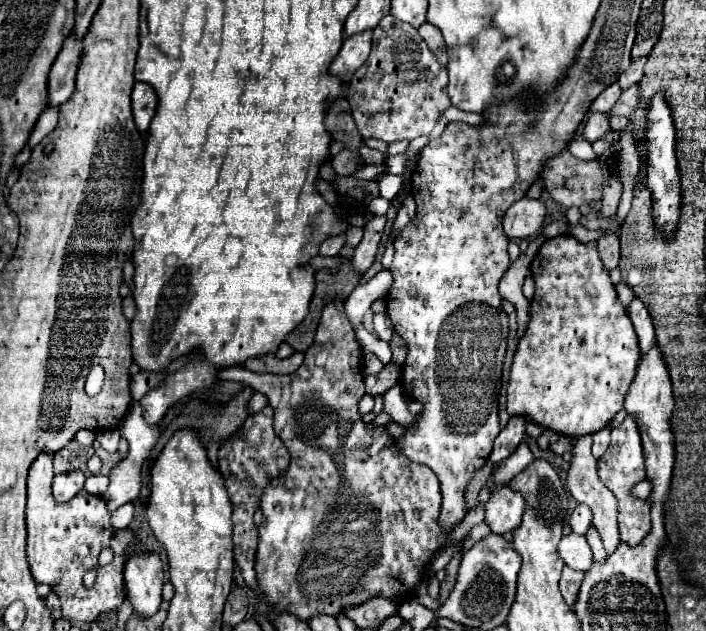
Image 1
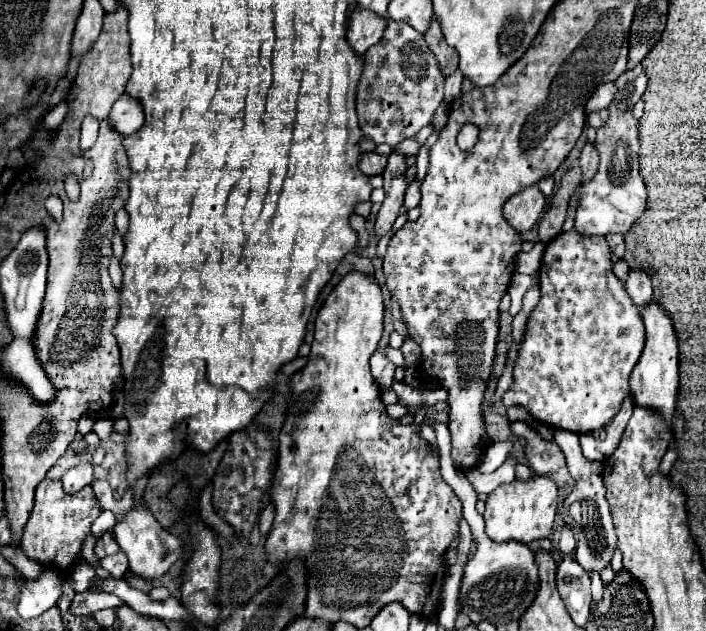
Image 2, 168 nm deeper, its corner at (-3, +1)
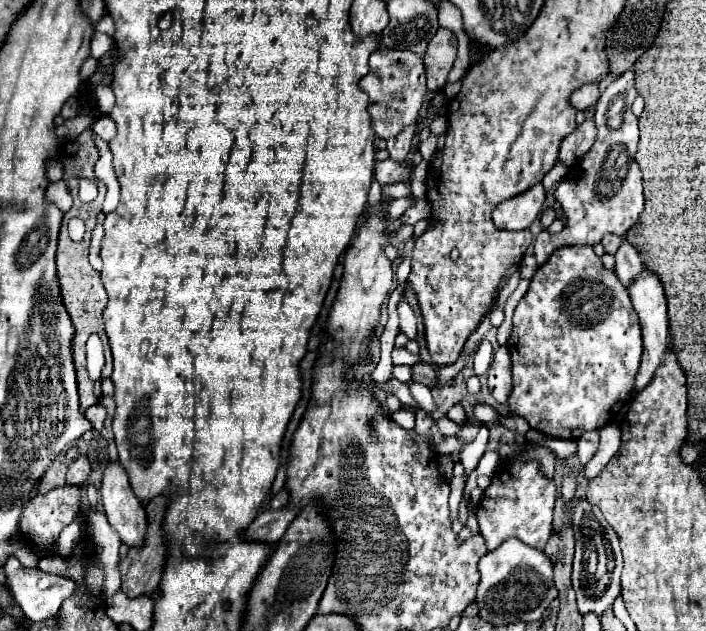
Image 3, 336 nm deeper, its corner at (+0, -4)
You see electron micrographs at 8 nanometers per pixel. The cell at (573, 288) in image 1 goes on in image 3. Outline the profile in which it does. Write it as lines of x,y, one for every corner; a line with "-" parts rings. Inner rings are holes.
568,245
556,249
534,273
528,293
514,311
514,329
508,351
512,355
514,377
508,401
510,411
524,417
532,429
550,437
576,441
584,431
600,429
614,421
634,395
634,379
642,355
642,331
628,291
616,279
616,273
602,265
590,245

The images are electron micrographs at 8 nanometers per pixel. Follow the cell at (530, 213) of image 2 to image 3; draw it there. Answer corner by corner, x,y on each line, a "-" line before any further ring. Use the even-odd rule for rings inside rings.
538,183
528,191
500,203
492,213
492,221
498,229
510,229
510,231
528,229
532,221
540,215
544,199
546,199
546,191
542,183

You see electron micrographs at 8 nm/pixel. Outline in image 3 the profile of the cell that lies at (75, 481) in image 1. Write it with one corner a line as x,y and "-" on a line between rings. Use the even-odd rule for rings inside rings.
80,455
70,467
68,467
68,485
84,485
86,479
88,479
88,473
90,473
90,459
86,455

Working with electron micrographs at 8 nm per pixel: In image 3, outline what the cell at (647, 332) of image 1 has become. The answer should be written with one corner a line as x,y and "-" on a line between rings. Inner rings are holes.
622,239
614,257
616,257
616,269
614,271
616,271
618,279
624,283
624,287
628,287
634,281
634,277
642,271
642,259
626,239

